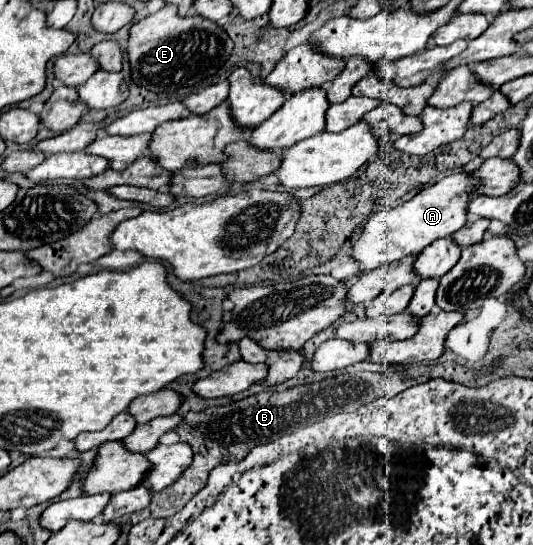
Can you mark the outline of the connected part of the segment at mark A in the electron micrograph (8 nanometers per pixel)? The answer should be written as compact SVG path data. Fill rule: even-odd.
M456 172L420 190L412 200L372 214L350 252L350 256L358 262L360 274L388 266L406 256L418 256L434 240L448 238L460 230L466 222L466 206L472 196L472 184L474 180L466 172Z

